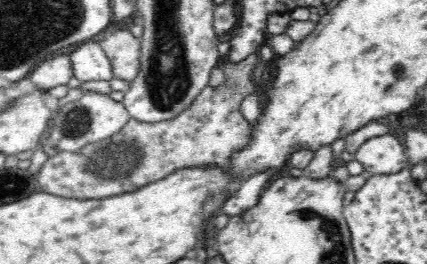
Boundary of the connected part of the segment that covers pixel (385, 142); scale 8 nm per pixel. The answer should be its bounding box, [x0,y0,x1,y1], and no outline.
[353,134,409,175]

